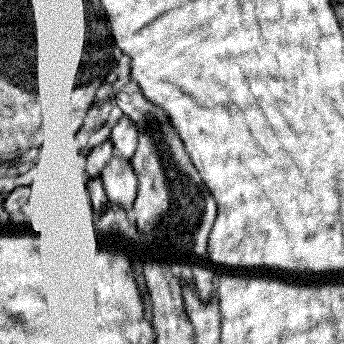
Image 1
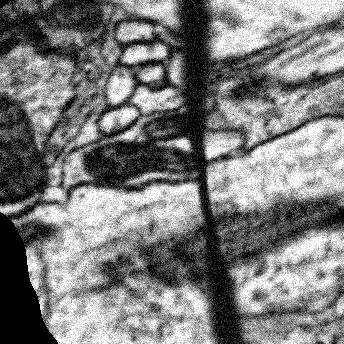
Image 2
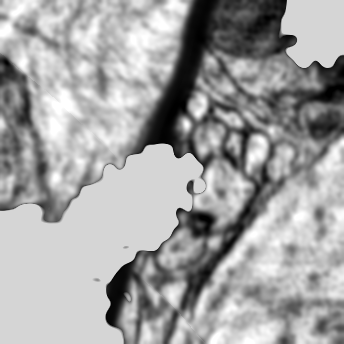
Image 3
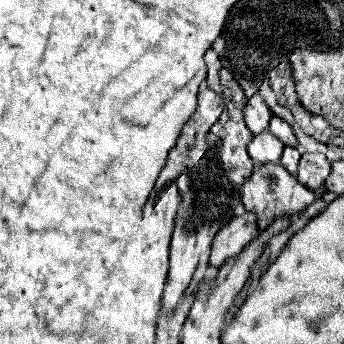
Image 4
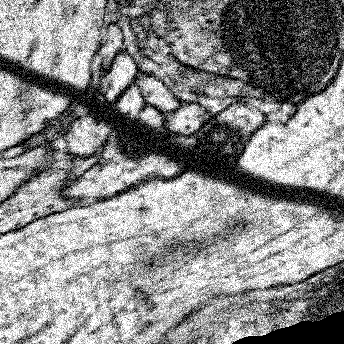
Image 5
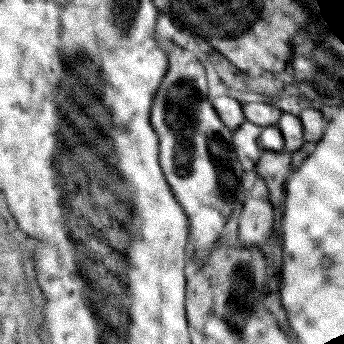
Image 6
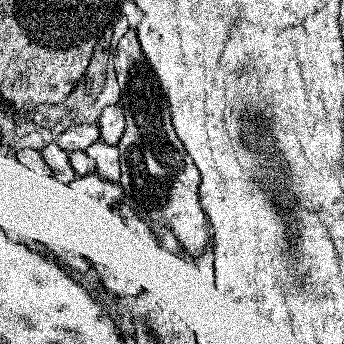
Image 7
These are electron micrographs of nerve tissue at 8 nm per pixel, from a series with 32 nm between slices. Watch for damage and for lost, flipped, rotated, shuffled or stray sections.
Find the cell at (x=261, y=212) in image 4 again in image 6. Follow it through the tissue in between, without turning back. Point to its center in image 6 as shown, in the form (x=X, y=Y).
(x=273, y=166)

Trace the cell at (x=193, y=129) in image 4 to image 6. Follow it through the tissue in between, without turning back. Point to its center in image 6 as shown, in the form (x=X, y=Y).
(x=206, y=173)

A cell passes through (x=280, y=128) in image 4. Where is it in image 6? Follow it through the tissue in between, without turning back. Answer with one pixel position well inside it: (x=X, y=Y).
(x=262, y=115)

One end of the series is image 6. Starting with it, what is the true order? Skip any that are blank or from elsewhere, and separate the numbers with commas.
6, 2, 7, 5, 3, 1, 4

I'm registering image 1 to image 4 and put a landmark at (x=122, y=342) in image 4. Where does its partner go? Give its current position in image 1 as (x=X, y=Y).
(x=257, y=336)

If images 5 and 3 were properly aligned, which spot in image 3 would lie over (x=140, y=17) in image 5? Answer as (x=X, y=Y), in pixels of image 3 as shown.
(x=293, y=115)

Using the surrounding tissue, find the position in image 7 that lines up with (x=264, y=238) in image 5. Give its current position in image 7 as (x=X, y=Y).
(x=283, y=113)

